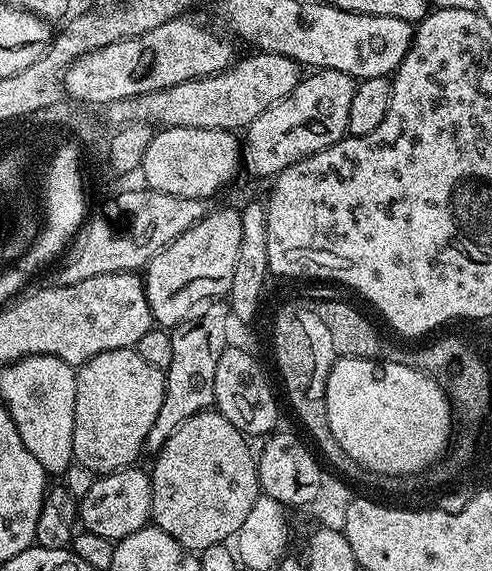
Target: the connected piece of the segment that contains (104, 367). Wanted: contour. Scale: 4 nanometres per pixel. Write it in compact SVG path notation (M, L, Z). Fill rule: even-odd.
M136 348L116 349L115 351L103 351L99 355L95 355L84 365L77 369L77 382L75 383L75 431L73 432L73 460L79 466L90 469L93 475L104 475L113 473L117 469L127 469L134 464L133 461L145 449L145 440L151 431L151 427L155 427L155 415L159 415L159 407L163 407L163 395L165 394L165 375L162 370L151 367L151 363L146 363L143 355L139 355Z

